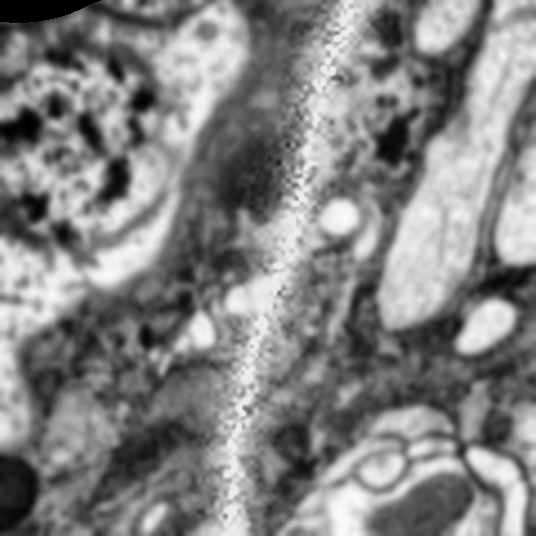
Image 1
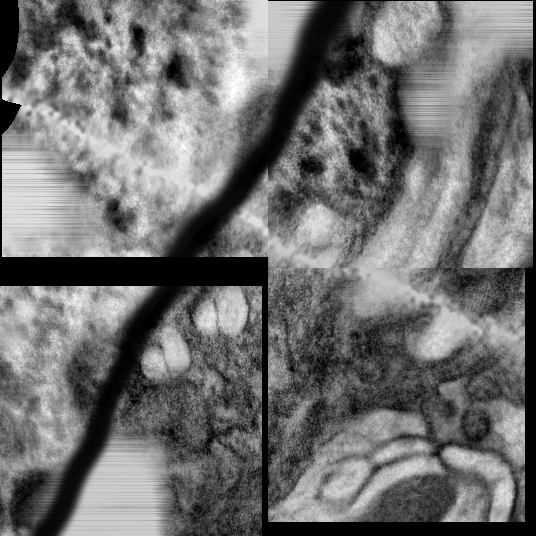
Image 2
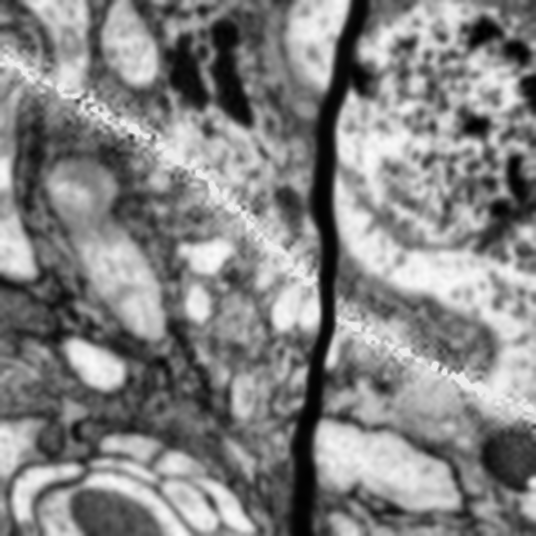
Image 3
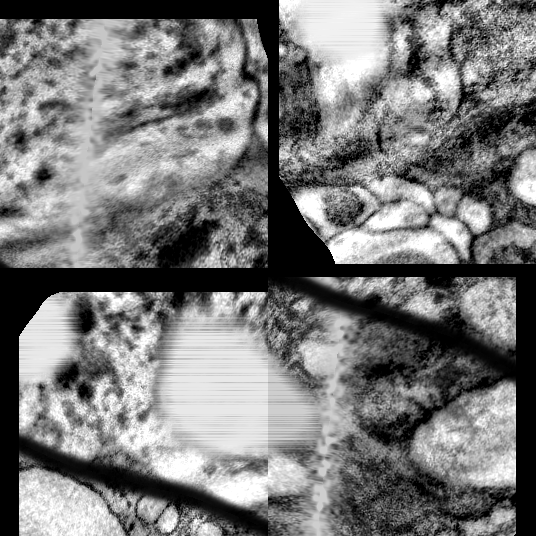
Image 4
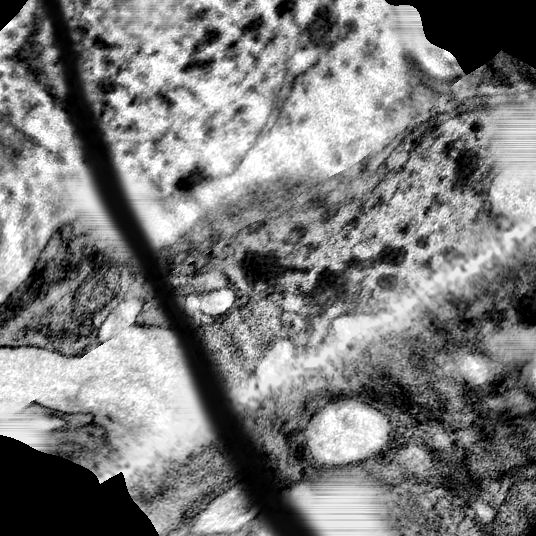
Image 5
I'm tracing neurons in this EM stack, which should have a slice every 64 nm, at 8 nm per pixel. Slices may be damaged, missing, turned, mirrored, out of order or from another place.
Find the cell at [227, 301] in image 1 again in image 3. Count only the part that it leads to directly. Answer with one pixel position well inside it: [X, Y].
[312, 314]

